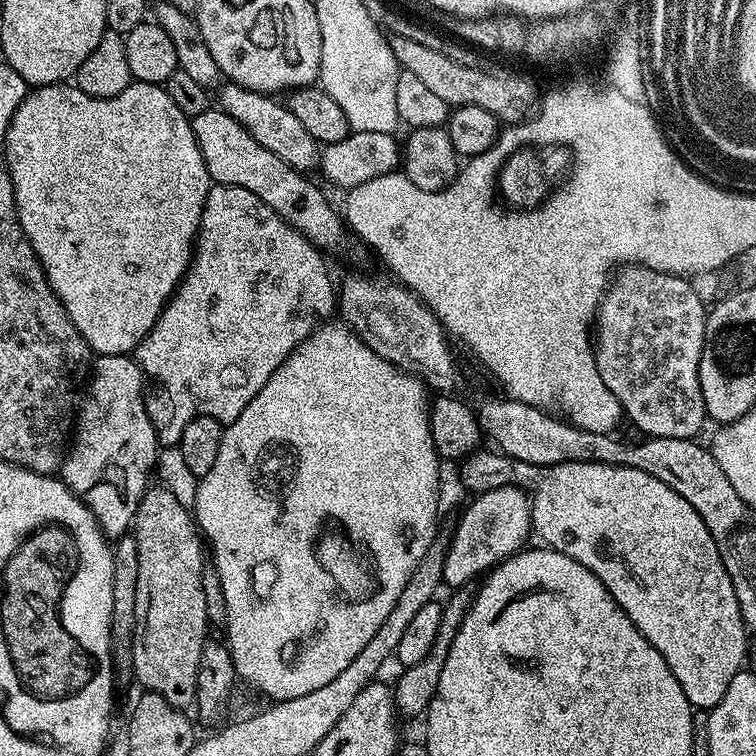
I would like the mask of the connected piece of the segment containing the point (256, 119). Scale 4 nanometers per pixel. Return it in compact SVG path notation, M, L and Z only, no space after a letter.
M231 82L225 83L219 92L220 111L230 114L230 118L234 118L234 122L242 125L260 145L266 146L266 150L278 154L278 158L282 158L282 162L286 162L294 170L305 174L311 173L311 168L315 169L319 165L321 145L317 144L314 138L310 138L310 133L302 127L302 122L298 122L298 118L294 118L294 114L290 114L287 103L280 101L279 104L276 101L279 99L275 95L255 92Z

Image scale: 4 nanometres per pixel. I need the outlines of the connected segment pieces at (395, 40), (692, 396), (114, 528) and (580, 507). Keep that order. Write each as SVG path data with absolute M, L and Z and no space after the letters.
M392 36L390 43L401 69L415 74L434 95L442 98L442 102L449 106L482 106L482 110L490 110L490 114L494 114L501 122L519 122L533 111L537 103L538 92L536 96L535 86L524 76L499 76L496 70L483 72L462 66L462 62L454 62L446 58L446 54L438 54L438 50L430 50L430 46L422 46L422 42L414 42L405 36Z
M624 266L615 273L600 301L594 325L594 351L602 382L624 407L624 415L644 431L645 437L682 438L691 440L706 424L700 359L704 345L706 304L683 276L655 272L639 266Z
M131 355L95 357L90 368L86 391L78 404L74 435L71 437L70 447L59 470L64 485L96 515L101 532L108 538L119 538L133 527L140 499L150 487L148 472L150 476L156 462L158 441L156 428L148 417L144 384L146 385L144 371Z
M564 460L560 464L551 464L549 468L541 468L539 464L535 468L524 468L520 476L532 476L532 480L536 480L536 490L530 492L531 527L535 535L540 535L544 539L541 541L555 552L566 554L574 558L574 562L586 566L586 570L590 570L600 579L602 586L610 590L614 602L618 602L618 606L626 610L630 622L638 626L646 642L650 642L650 646L654 646L654 650L658 650L658 654L666 658L666 666L670 666L670 674L678 678L678 686L682 686L682 694L686 694L693 709L711 710L714 706L718 706L718 702L722 702L722 694L726 694L727 688L730 687L734 674L738 674L745 667L744 655L748 652L747 634L749 633L746 631L746 625L738 606L738 594L734 594L734 582L730 582L730 574L726 574L726 566L722 566L718 546L714 546L714 538L710 538L710 530L706 530L706 522L702 522L698 510L694 510L694 506L690 506L690 502L686 502L686 498L682 498L678 490L670 490L666 482L658 482L654 474L646 474L646 470L638 470L625 464Z

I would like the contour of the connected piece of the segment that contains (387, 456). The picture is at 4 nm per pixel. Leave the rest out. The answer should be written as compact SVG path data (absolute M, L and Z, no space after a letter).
M324 322L317 326L312 335L284 359L282 366L270 374L266 386L250 398L246 410L242 410L242 414L224 428L218 458L210 474L198 480L194 519L203 539L212 543L210 556L218 570L218 578L222 578L222 594L226 598L228 615L226 643L232 651L236 675L243 683L245 680L253 684L272 702L298 698L298 694L310 694L310 690L326 686L326 682L338 678L338 674L342 674L342 670L358 658L358 650L362 650L362 646L378 634L378 626L382 626L386 614L390 614L394 602L398 602L398 597L402 595L410 574L414 574L414 566L418 566L422 554L430 550L438 535L436 515L440 512L442 461L430 432L429 389L419 376L379 357L347 324L332 323Z

